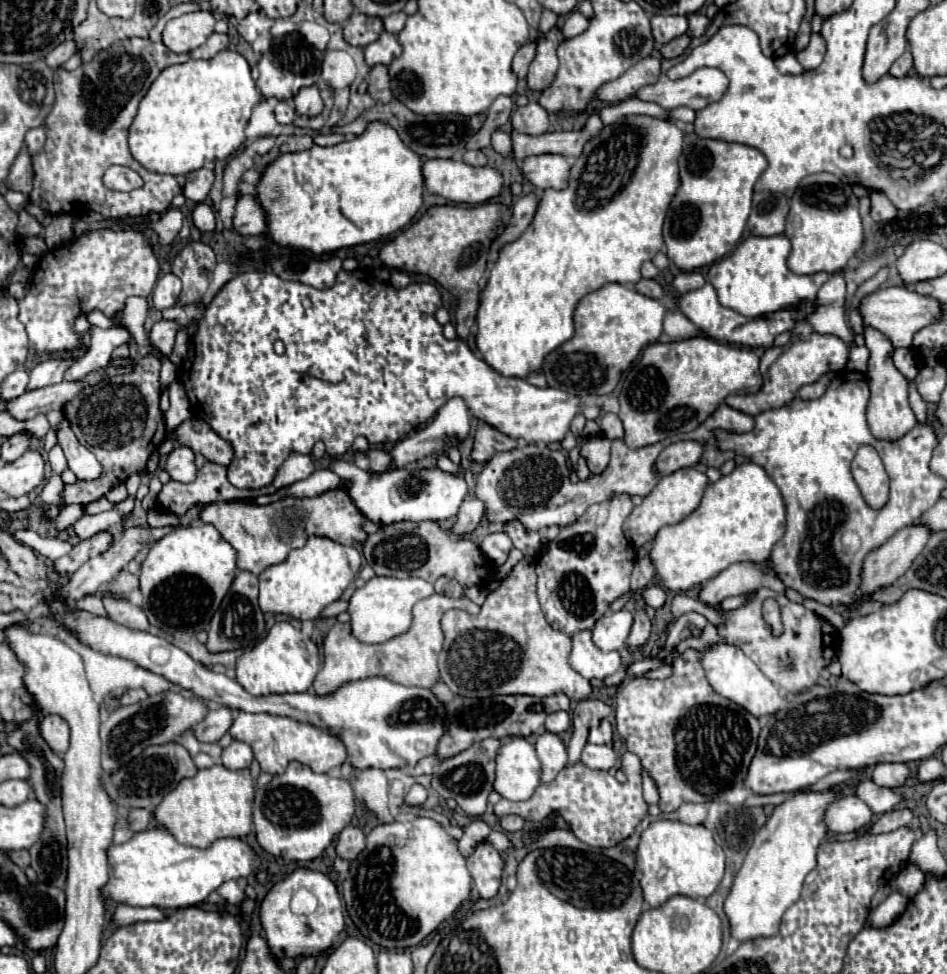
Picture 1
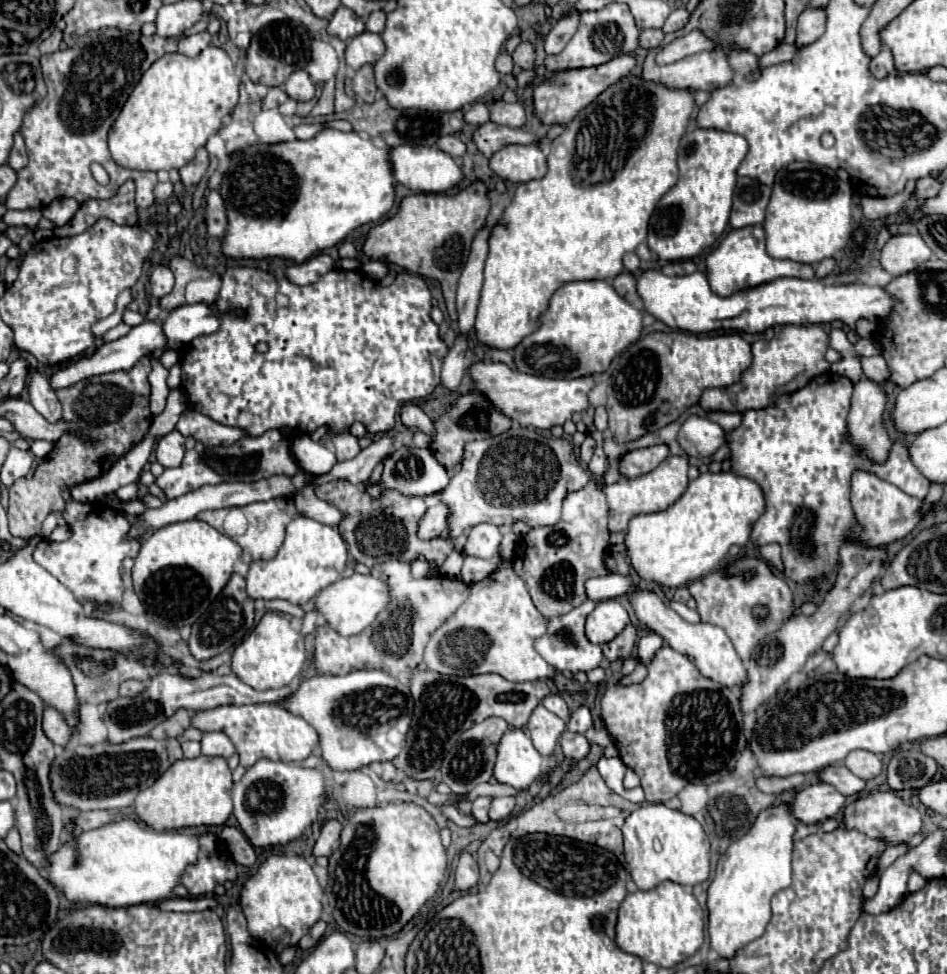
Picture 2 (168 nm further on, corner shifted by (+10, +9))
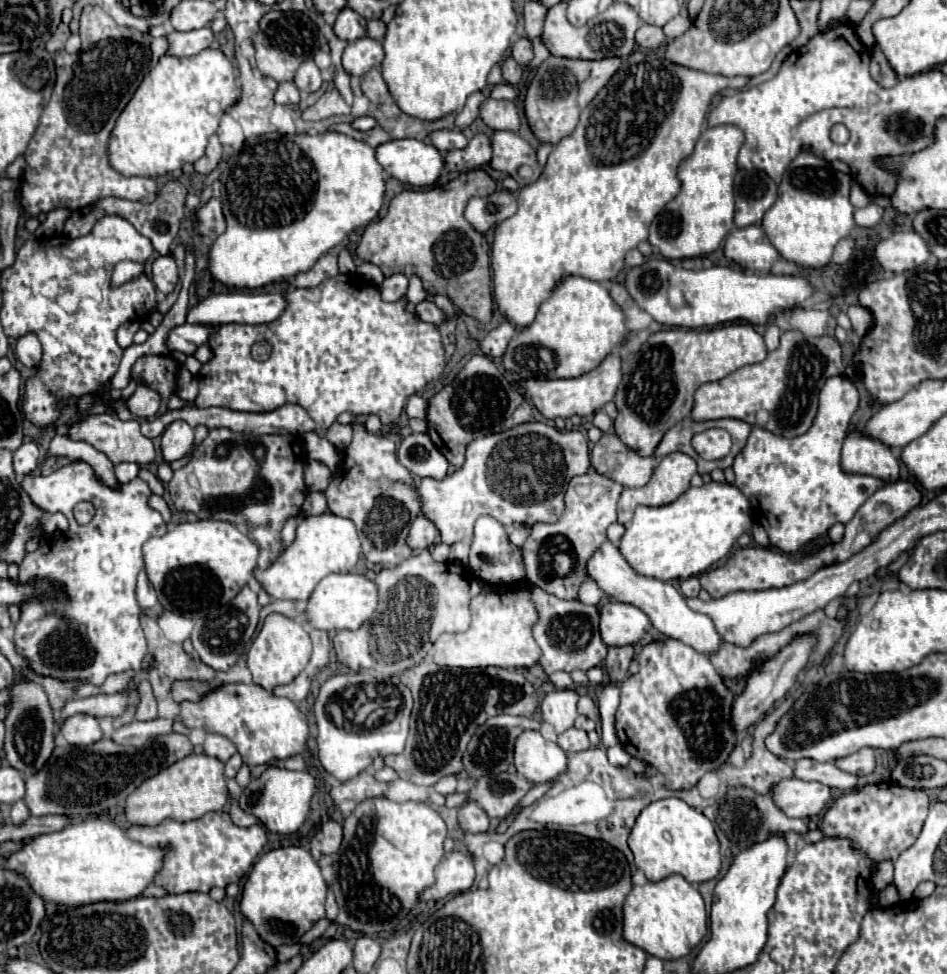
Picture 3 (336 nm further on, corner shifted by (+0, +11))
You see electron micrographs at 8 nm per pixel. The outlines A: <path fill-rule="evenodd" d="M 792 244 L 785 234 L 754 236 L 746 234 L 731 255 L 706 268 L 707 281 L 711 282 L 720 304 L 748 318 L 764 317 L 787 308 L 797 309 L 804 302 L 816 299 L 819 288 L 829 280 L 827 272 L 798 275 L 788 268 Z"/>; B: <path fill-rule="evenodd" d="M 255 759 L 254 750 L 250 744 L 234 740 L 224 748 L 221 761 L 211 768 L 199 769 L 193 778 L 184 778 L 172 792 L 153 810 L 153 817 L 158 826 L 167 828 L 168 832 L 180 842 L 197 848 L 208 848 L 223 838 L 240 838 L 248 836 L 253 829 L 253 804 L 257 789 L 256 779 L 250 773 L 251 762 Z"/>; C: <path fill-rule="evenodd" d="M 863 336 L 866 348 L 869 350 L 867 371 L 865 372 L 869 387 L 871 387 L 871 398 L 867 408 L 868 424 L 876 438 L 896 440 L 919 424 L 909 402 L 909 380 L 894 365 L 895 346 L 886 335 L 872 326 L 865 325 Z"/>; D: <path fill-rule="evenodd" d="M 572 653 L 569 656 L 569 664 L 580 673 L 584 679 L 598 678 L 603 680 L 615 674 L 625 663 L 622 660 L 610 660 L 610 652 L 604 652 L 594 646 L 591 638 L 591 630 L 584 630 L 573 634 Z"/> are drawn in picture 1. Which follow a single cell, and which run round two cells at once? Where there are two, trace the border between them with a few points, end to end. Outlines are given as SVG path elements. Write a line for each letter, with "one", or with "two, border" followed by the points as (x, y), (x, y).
A: one
B: two, border (219, 762), (229, 769), (247, 768)
C: one
D: one

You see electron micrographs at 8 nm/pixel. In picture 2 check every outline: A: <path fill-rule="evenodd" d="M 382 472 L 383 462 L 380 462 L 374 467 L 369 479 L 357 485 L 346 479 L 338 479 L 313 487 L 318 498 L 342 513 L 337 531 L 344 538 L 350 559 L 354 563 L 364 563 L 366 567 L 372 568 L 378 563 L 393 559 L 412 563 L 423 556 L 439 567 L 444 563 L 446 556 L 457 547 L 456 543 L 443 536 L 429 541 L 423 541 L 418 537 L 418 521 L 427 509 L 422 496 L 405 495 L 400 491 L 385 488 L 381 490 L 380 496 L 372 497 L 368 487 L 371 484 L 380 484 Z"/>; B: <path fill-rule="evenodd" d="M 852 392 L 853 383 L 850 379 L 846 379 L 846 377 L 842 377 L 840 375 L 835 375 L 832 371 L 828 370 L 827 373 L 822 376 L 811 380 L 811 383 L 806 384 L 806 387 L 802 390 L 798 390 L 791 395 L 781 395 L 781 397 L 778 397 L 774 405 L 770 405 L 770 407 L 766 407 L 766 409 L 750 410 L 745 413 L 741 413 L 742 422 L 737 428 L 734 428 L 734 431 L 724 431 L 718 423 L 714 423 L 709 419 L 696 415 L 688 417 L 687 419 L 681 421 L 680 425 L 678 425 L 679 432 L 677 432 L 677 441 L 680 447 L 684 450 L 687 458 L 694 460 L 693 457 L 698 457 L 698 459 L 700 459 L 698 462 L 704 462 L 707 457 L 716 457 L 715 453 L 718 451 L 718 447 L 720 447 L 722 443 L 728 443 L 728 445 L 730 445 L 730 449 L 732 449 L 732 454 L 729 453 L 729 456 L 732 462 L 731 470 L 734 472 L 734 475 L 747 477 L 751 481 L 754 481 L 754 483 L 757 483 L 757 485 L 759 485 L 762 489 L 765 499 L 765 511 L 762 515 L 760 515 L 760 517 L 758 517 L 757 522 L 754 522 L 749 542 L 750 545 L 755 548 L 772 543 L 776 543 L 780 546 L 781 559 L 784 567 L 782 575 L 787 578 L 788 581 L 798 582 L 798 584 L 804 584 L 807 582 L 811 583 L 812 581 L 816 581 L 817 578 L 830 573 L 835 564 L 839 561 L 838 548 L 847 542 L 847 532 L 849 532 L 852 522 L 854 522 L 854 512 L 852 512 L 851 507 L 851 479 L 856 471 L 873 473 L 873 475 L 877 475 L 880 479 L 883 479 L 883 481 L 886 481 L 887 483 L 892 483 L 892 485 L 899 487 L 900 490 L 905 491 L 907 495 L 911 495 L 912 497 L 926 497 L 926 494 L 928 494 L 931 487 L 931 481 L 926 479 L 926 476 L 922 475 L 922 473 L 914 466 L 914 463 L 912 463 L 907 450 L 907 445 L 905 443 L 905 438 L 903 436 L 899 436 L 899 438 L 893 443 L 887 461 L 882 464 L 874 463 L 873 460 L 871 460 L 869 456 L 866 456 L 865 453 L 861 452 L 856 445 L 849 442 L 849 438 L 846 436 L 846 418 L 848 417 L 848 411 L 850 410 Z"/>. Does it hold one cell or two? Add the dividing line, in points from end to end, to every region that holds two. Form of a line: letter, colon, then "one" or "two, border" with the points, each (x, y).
A: one
B: one

